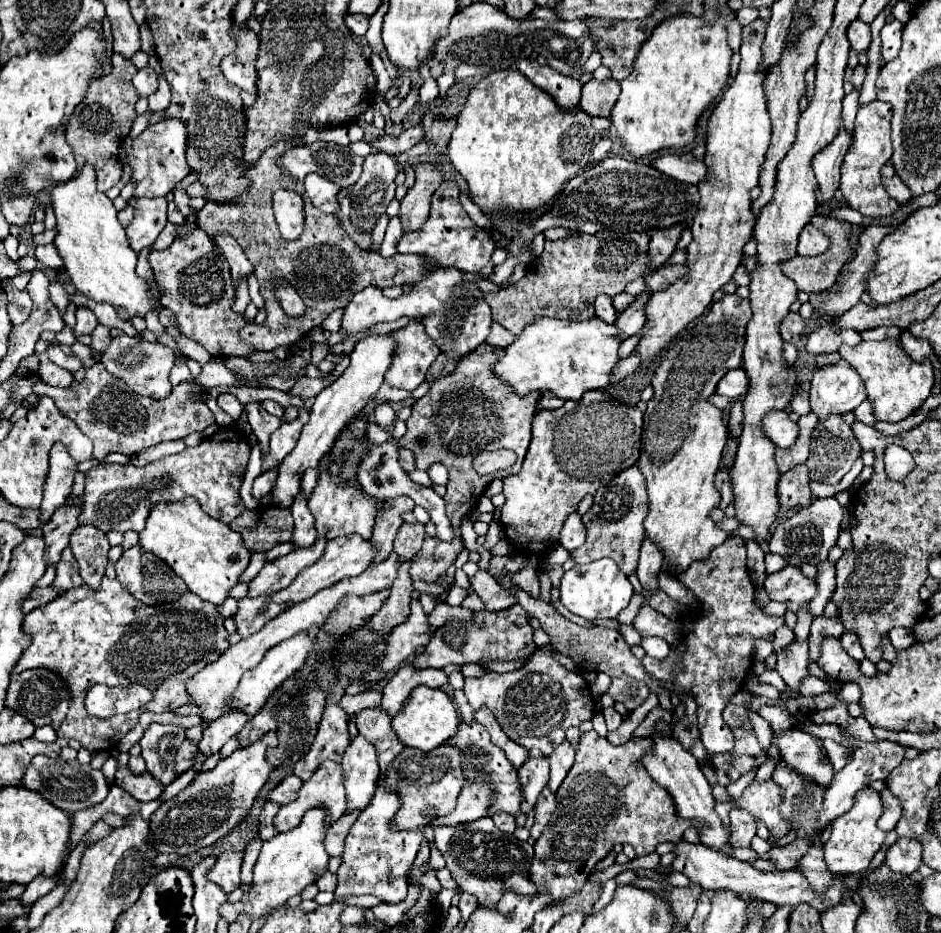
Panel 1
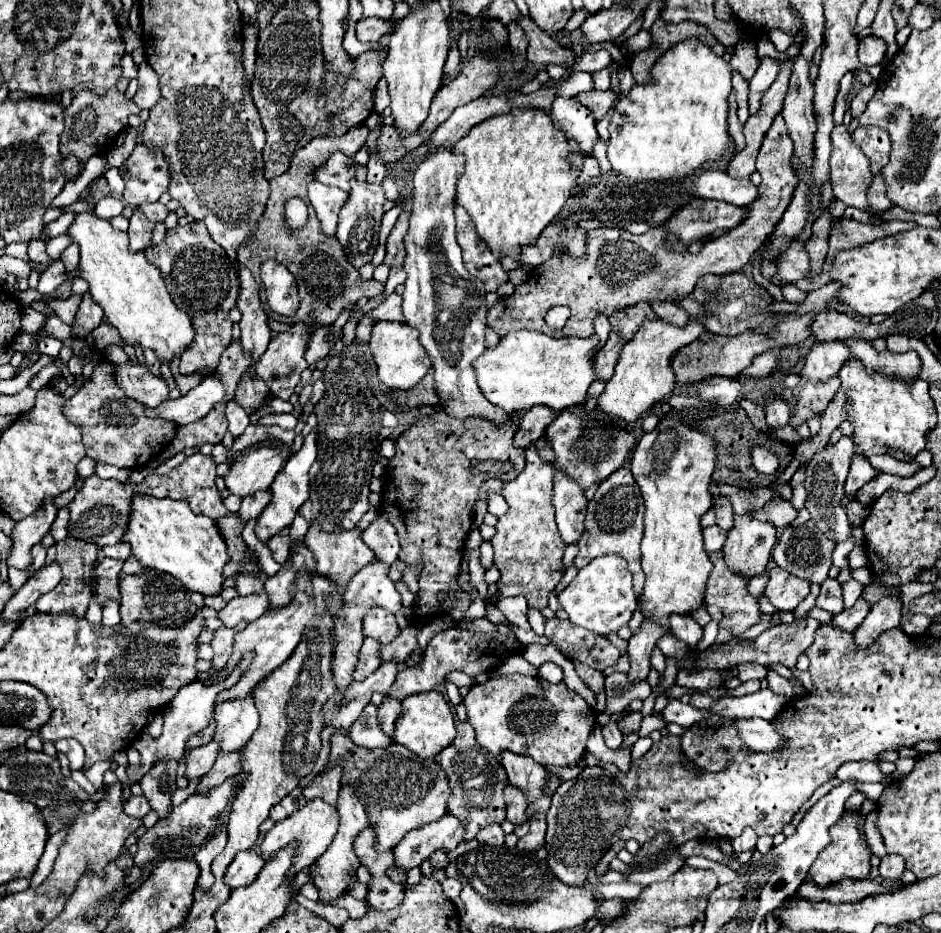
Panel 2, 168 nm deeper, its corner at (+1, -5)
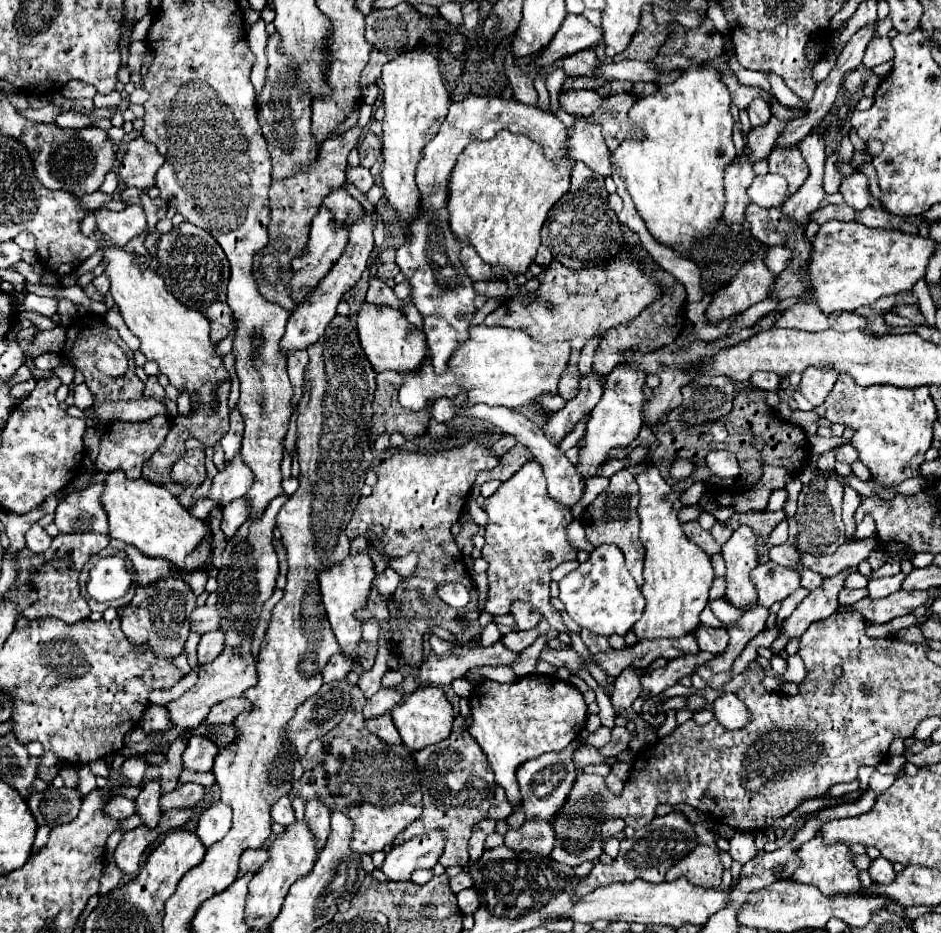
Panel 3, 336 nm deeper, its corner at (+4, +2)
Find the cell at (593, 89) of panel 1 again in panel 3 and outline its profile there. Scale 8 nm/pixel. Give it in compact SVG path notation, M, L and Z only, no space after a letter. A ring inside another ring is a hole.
M563 91L559 97L559 105L573 117L589 117L599 109L601 97L595 91Z

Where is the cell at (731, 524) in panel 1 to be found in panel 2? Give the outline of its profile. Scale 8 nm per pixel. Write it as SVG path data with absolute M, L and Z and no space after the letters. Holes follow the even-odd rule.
M720 526L704 528L704 548L706 548L708 552L720 550L720 548L724 546L724 540L726 540L726 532L724 532Z

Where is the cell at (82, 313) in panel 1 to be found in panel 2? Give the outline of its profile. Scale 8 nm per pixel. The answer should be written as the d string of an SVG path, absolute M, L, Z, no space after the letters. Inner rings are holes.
M86 292L86 294L82 296L82 302L80 302L80 306L78 306L78 312L76 312L76 318L74 318L74 324L72 324L74 336L76 336L76 338L88 336L96 326L100 326L102 316L104 316L102 308L100 308L100 306L90 298L90 294Z

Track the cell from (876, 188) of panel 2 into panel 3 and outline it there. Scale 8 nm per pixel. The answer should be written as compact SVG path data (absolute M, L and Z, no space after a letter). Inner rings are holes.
M853 173L853 177L845 179L839 187L839 193L843 195L843 201L853 209L865 209L869 205L869 183L863 173Z

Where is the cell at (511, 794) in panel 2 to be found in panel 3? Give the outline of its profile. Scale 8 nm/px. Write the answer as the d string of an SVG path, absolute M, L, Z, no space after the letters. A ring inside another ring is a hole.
M501 787L495 789L495 799L493 799L493 805L489 807L489 813L487 813L487 819L507 819L509 815L513 813L513 807L509 805L507 797L505 797L505 791Z

